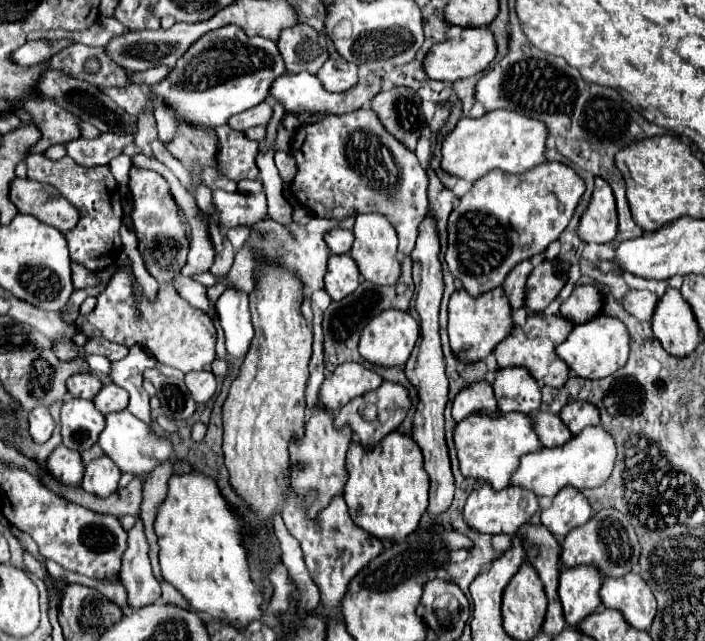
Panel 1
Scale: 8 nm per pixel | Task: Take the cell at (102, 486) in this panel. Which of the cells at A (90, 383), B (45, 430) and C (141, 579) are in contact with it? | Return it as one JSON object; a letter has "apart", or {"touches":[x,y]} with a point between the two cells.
{"A":"apart","B":"apart","C":"apart"}

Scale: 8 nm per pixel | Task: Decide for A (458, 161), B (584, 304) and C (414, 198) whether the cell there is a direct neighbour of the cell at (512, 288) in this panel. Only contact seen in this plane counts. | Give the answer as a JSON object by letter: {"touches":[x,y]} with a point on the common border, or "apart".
{"A":"apart","B":"apart","C":"apart"}

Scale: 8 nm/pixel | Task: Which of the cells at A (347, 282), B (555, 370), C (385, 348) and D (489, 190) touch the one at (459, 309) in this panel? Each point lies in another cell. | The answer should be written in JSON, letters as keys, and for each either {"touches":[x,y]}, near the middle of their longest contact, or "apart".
{"A":"apart","B":{"touches":[503,339]},"C":"apart","D":{"touches":[481,294]}}

